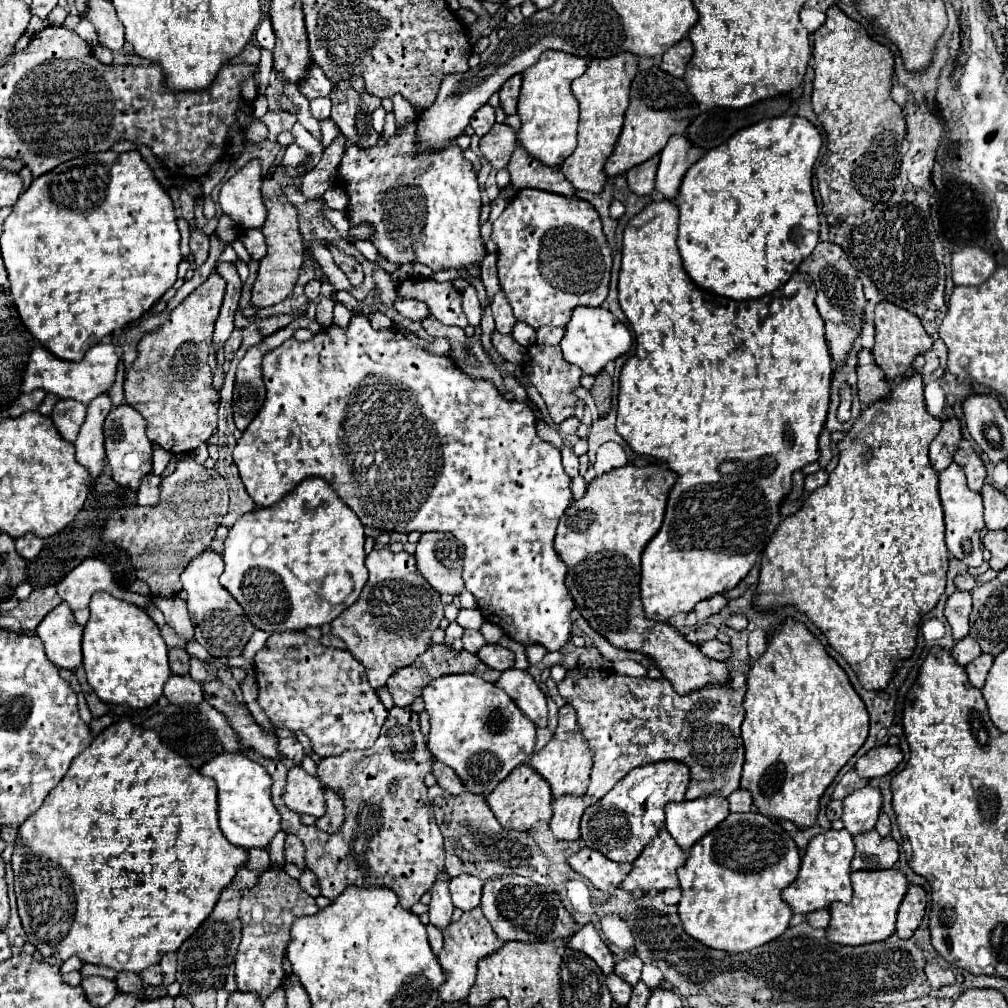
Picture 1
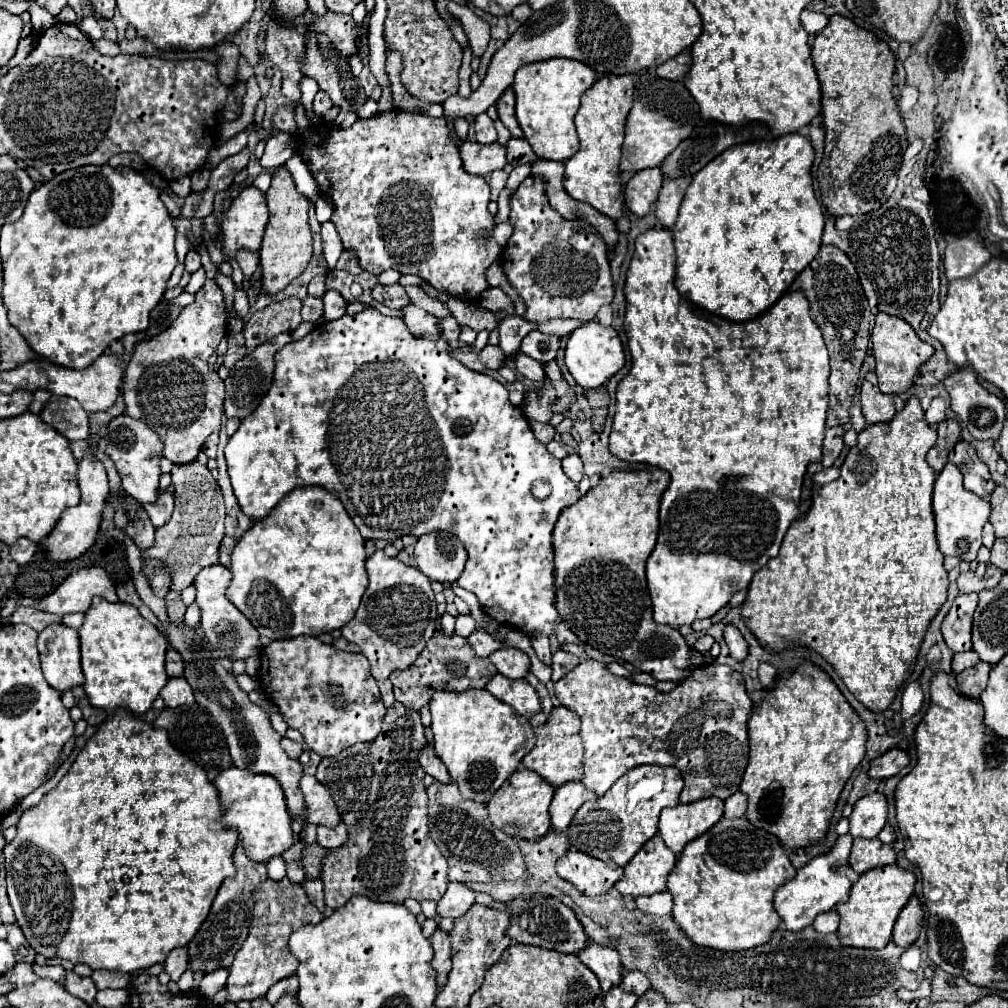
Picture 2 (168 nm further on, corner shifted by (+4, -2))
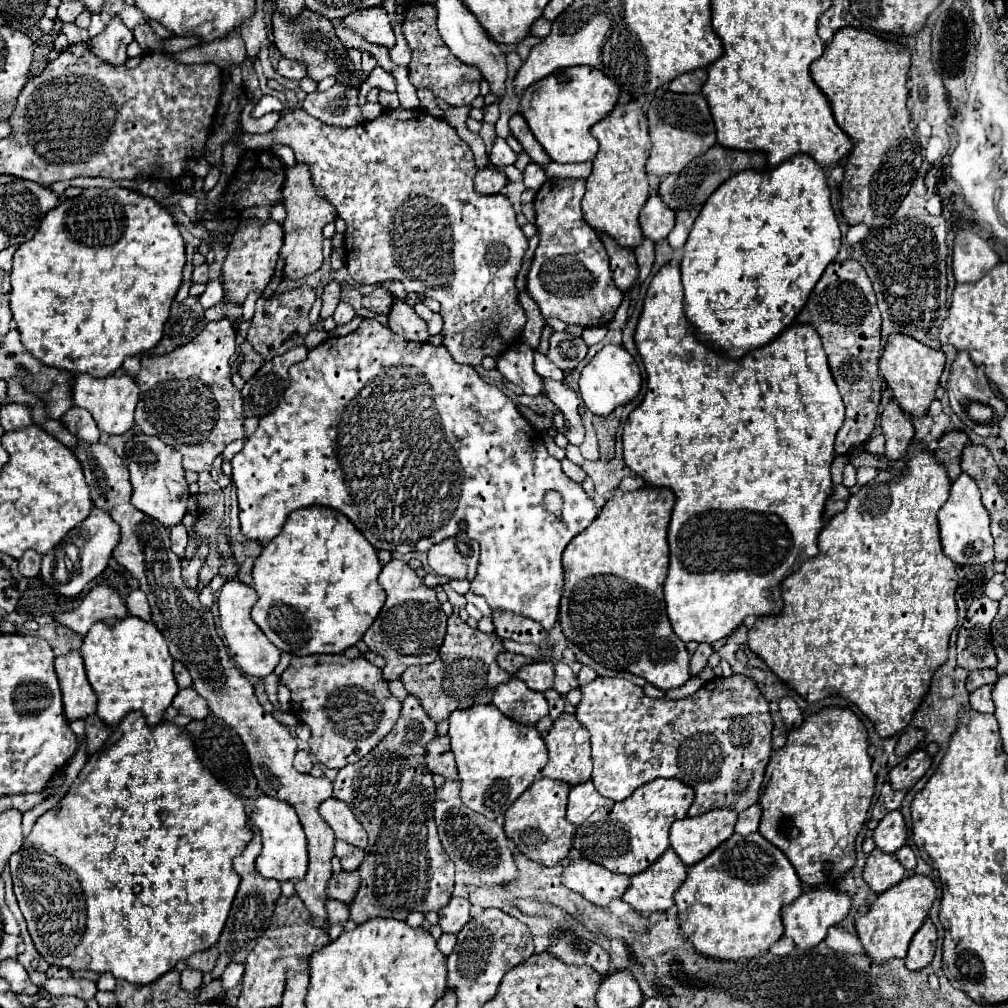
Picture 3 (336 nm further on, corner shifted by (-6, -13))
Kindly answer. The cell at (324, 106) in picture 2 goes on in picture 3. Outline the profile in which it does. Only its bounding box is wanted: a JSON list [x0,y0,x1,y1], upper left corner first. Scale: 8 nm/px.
[302,83,362,127]

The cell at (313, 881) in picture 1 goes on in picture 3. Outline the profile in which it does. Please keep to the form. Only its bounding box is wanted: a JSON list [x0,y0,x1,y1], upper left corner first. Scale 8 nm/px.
[326,899,350,939]

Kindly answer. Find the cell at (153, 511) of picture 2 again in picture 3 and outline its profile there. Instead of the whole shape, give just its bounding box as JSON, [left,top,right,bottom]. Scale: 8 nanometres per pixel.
[170,523,188,559]

